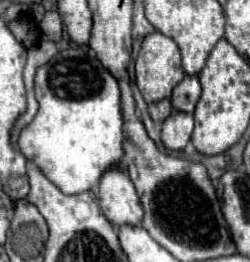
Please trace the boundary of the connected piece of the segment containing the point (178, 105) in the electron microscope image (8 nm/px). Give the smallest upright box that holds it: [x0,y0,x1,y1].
[172,76,200,114]

